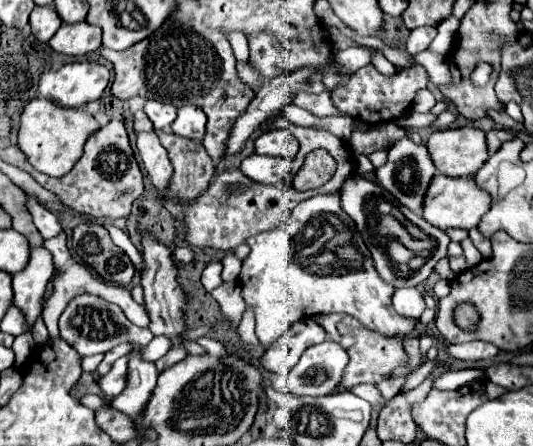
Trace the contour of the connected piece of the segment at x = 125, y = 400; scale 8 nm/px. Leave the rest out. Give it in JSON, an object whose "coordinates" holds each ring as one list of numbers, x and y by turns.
{"coordinates":[[134,345,134,351,130,353,126,389,116,399,112,399,112,407,128,415,134,423,140,421,142,409,146,409,146,401,150,401,150,393,154,391,158,379,158,371,154,363,140,361,138,351,140,347]]}

